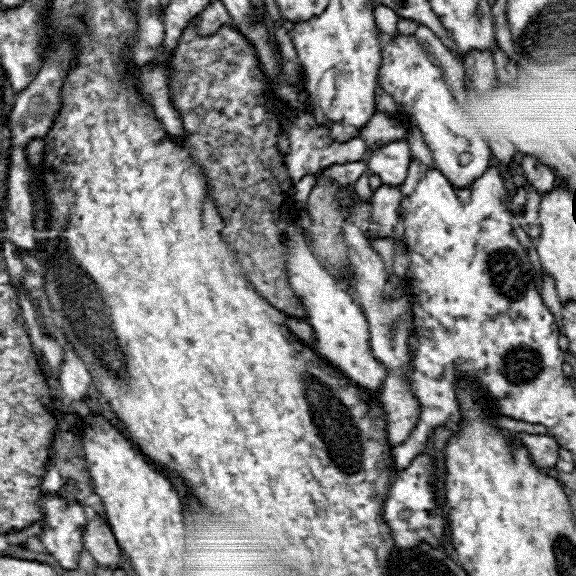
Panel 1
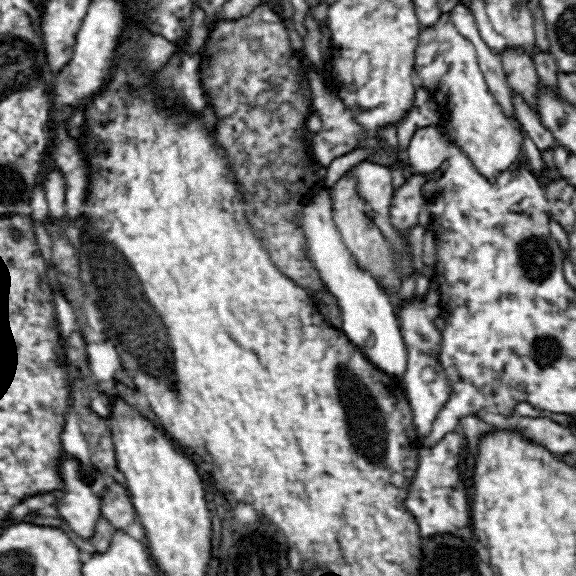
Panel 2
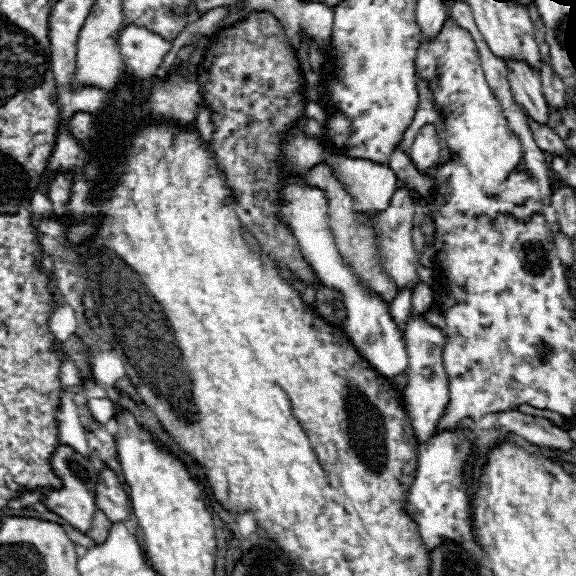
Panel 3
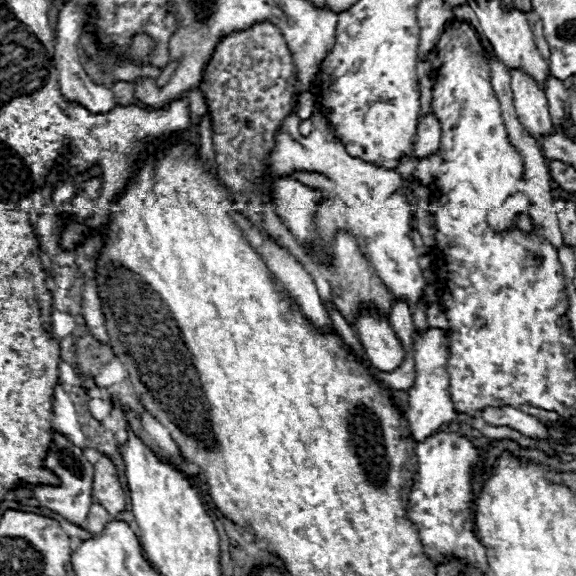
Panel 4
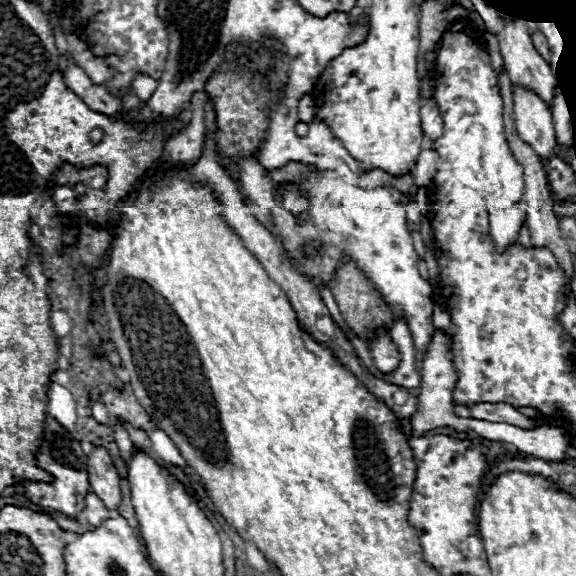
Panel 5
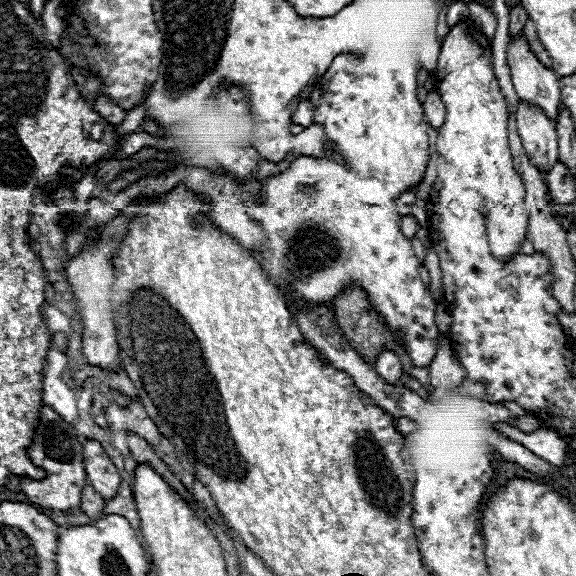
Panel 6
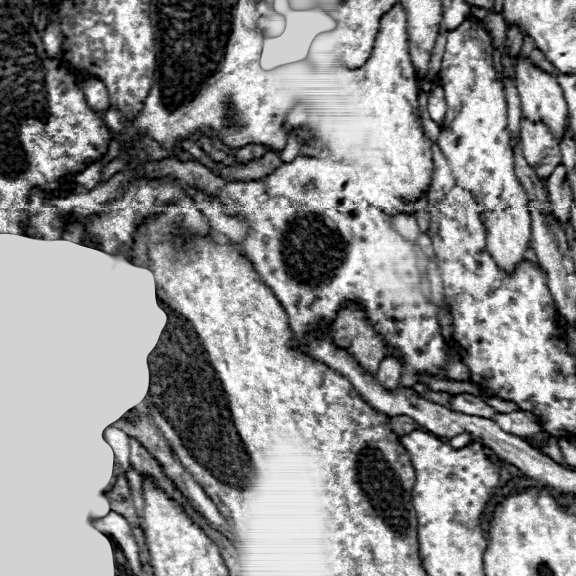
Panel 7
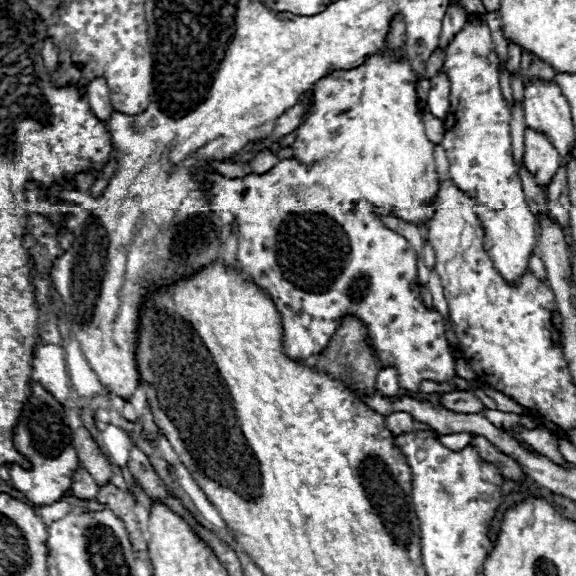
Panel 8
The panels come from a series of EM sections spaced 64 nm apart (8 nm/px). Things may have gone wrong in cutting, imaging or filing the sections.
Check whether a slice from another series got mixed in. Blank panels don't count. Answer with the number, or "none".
none

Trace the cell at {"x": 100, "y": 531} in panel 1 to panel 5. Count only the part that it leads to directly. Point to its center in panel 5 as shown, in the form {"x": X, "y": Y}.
{"x": 105, "y": 482}

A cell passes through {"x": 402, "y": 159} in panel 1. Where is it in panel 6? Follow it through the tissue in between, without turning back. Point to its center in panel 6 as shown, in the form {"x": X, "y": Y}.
{"x": 435, "y": 109}

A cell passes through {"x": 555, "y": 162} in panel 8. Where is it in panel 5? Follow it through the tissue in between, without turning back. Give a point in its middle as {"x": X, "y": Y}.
{"x": 534, "y": 122}

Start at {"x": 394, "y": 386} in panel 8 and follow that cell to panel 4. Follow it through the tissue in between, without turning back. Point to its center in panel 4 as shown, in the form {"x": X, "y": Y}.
{"x": 384, "y": 351}

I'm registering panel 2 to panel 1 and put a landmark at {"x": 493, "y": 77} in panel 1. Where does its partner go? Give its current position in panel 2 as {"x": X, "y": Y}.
{"x": 527, "y": 63}

